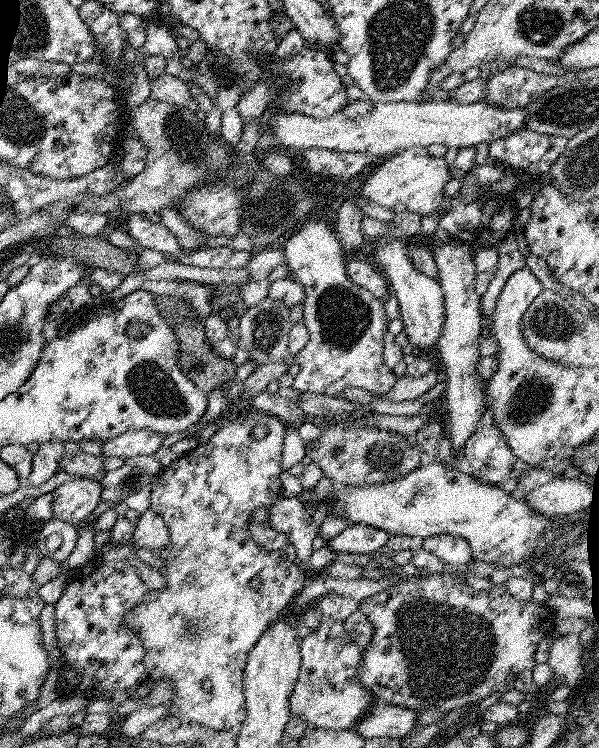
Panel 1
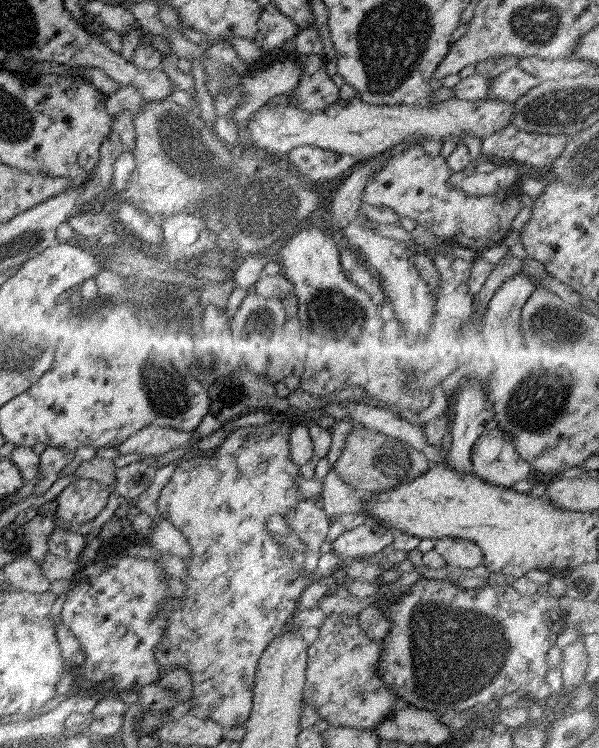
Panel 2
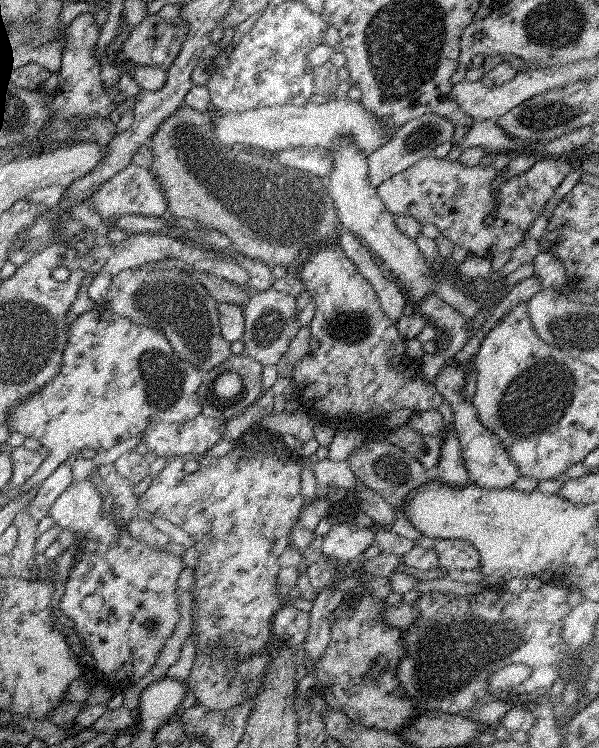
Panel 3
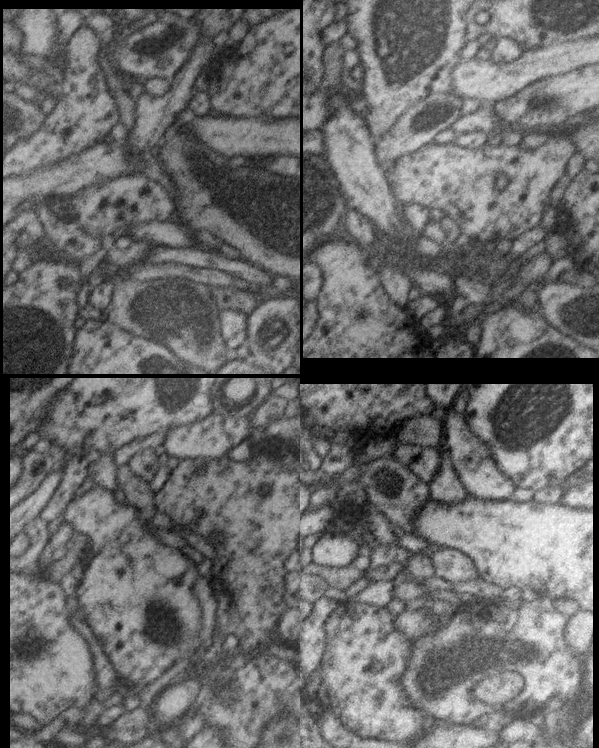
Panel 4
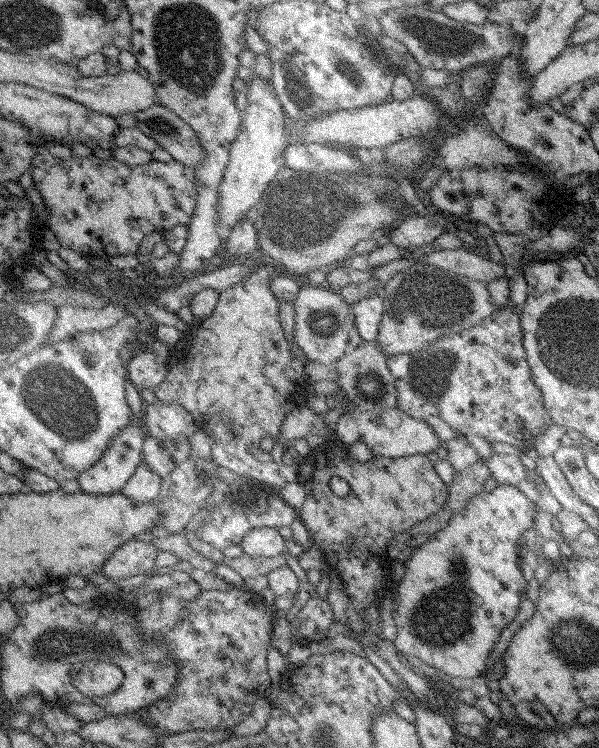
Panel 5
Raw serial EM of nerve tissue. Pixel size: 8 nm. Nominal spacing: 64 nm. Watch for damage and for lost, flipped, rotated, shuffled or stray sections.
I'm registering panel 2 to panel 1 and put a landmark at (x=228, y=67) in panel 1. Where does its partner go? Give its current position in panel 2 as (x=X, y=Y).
(x=221, y=66)

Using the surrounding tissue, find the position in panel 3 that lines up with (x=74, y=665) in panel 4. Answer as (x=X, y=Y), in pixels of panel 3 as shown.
(x=64, y=662)

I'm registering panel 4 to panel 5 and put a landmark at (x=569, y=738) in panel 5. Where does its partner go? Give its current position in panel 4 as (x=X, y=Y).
(x=39, y=741)

